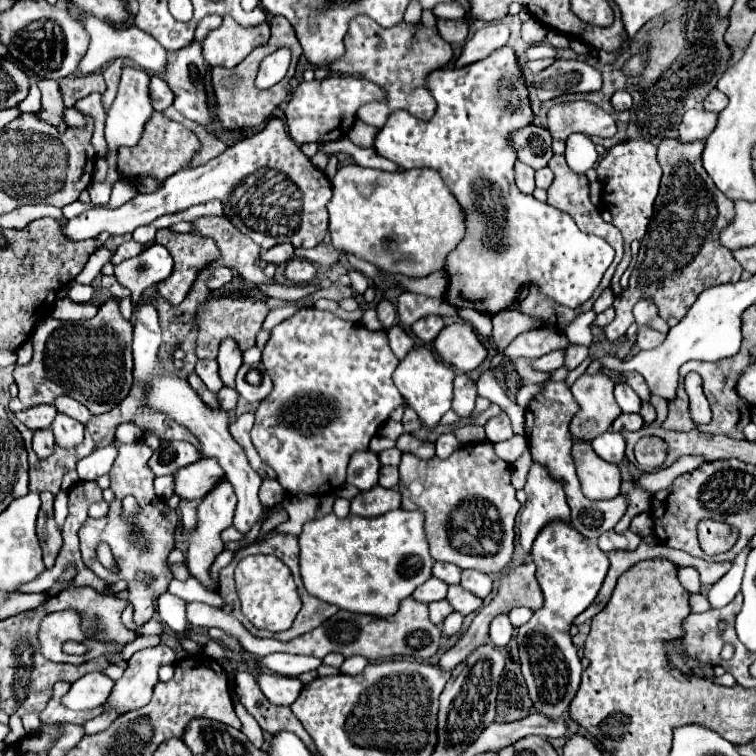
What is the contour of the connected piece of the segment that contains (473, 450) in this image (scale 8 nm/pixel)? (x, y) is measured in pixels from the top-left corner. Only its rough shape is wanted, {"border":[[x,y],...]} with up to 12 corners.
{"border":[[489,441],[403,453],[401,509],[435,561],[501,573],[519,511]]}

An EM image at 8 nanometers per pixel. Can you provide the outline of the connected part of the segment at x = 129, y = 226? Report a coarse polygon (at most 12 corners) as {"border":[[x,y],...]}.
{"border":[[283,121],[117,209],[61,227],[125,235],[213,199],[263,249],[309,249],[331,183]]}

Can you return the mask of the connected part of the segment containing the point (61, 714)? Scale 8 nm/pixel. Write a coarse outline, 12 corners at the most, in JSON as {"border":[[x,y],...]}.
{"border":[[57,683],[53,697],[41,713],[41,721],[77,723],[103,713],[93,711],[71,711],[61,703],[69,691],[69,683]]}

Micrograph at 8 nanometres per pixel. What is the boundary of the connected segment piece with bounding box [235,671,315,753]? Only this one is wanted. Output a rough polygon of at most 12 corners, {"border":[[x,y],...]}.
{"border":[[249,671],[235,675],[235,697],[263,731],[299,735],[311,753],[313,741],[289,707],[273,705]]}

